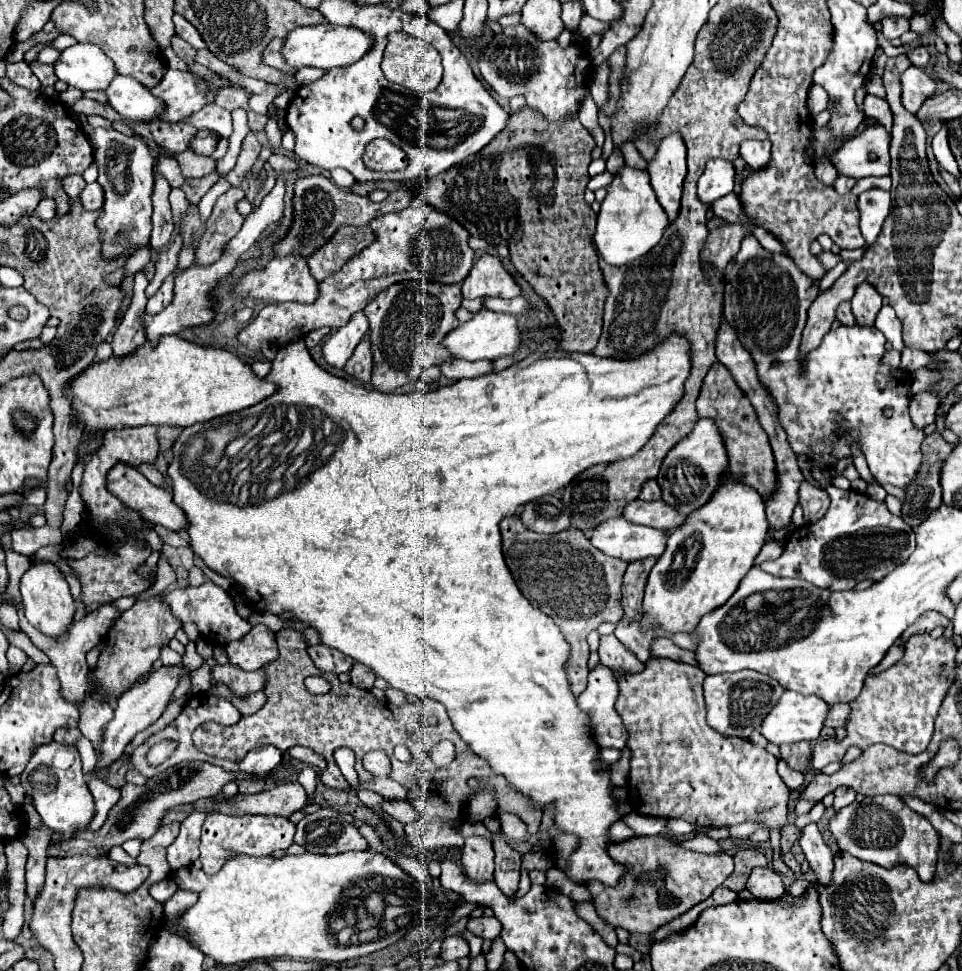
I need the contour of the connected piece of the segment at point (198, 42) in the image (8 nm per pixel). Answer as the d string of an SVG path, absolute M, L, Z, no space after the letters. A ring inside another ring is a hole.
M173 15L172 21L174 25L176 25L176 33L178 33L184 41L188 41L194 49L200 50L207 47L206 43L202 41L202 37L200 37L198 29L196 29L196 27L192 27L184 17Z

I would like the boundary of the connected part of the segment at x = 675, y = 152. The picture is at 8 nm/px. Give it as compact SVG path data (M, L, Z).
M670 133L660 141L654 159L648 163L648 173L660 205L674 221L686 177L686 145L680 133Z

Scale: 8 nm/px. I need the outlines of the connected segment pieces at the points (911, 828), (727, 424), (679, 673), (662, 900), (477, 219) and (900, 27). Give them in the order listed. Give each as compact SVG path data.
M874 795L872 803L852 803L834 815L830 831L836 837L840 851L850 853L862 861L892 869L896 865L910 865L918 877L928 883L934 879L940 833L930 821L914 813L898 795Z
M716 363L706 379L704 387L700 391L700 397L696 401L698 415L700 417L712 417L724 437L728 459L730 459L730 477L738 483L744 483L752 489L756 489L764 499L768 499L768 493L772 493L774 481L774 457L768 443L768 435L762 429L756 411L752 409L752 403L740 393L740 387L734 383L732 375L724 369L724 365Z
M668 659L648 661L642 673L630 673L628 677L616 675L620 685L616 711L630 733L628 749L632 751L632 769L628 777L628 801L632 811L646 817L684 819L702 827L732 827L756 821L768 829L784 829L788 825L790 791L776 773L776 757L748 739L720 737L720 733L708 727L702 695L704 677L698 667Z
M660 835L634 837L624 843L612 843L610 857L614 857L614 861L618 861L618 863L624 863L628 867L628 875L622 877L618 887L602 887L598 881L588 883L586 887L592 891L594 907L596 907L598 915L604 921L608 921L610 925L624 927L630 933L644 933L644 935L652 935L660 925L670 923L672 919L680 917L682 913L690 911L694 905L698 905L700 901L710 897L714 893L714 889L720 887L734 871L734 861L728 853L706 855L706 853L688 851L688 849L682 849L682 847L670 843L668 839L664 839Z
M524 107L520 113L510 117L504 133L500 133L488 149L482 149L476 157L466 157L460 165L454 165L452 169L440 173L440 177L430 179L430 185L426 185L416 199L424 199L460 221L472 237L482 237L488 243L510 247L512 265L554 313L560 327L558 347L562 351L594 351L602 333L602 309L608 295L598 267L598 255L592 245L596 213L584 201L584 191L590 181L588 165L592 161L590 155L594 147L594 137L580 121L572 121L572 125L560 125L560 129L556 129L556 125L540 121L536 113Z
M884 17L882 19L882 33L886 39L898 39L908 29L910 29L910 23L904 17Z

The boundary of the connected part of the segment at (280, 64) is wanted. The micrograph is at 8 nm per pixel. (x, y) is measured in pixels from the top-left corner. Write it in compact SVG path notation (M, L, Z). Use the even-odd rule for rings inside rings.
M274 39L274 41L264 49L264 61L266 61L270 67L282 71L282 73L290 73L290 75L294 75L296 69L290 67L290 65L284 61L284 57L282 57L282 47L284 47L284 41Z

